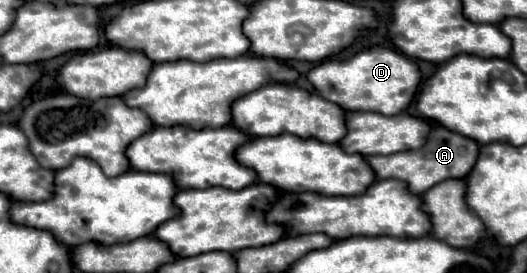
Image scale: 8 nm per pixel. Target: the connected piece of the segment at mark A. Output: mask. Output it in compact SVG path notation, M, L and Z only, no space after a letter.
M434 126L422 148L398 152L394 156L368 156L366 162L374 170L376 180L386 180L386 178L402 180L408 184L410 194L420 196L428 188L436 186L448 178L464 178L472 170L476 158L478 158L478 142L476 140L470 140L456 132L450 132L444 126Z

